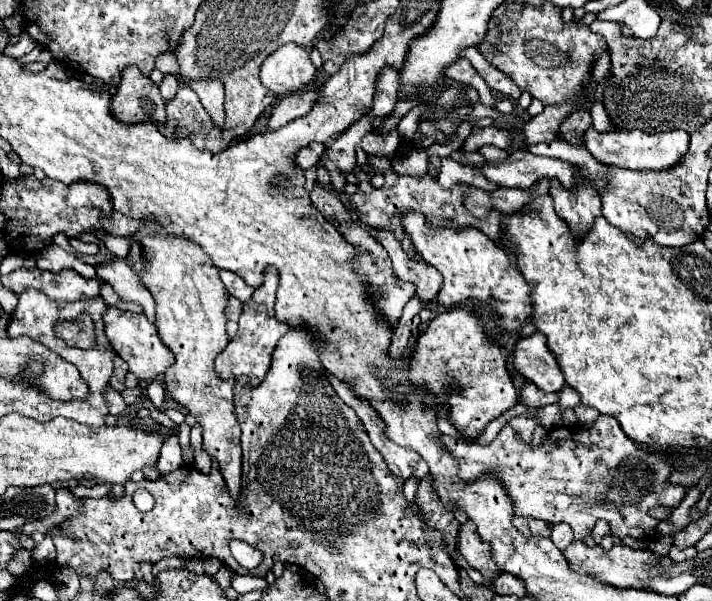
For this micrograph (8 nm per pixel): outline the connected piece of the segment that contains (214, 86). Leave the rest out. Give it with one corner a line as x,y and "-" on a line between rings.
187,80
186,83
197,92
205,110
217,124
223,124
223,84
219,80

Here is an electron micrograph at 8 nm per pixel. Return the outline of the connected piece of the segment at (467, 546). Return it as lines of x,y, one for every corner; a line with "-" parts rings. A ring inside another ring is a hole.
465,522
459,530
459,554
487,580
493,580
495,574
499,574
499,568
491,558
491,546
477,538
475,526
471,526
469,522

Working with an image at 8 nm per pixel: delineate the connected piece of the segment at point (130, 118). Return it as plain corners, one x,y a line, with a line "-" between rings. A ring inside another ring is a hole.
127,66
111,98
111,114
123,124
165,122
165,102
159,88
149,78
143,78
137,66

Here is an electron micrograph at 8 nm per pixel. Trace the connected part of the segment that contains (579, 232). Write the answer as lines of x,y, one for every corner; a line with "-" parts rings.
551,182
549,196
555,202
557,214
567,222
571,228
571,234
575,236
575,242
581,242
581,238
587,236
597,216
601,216
601,198
595,190
581,184
575,190
563,190
559,182

